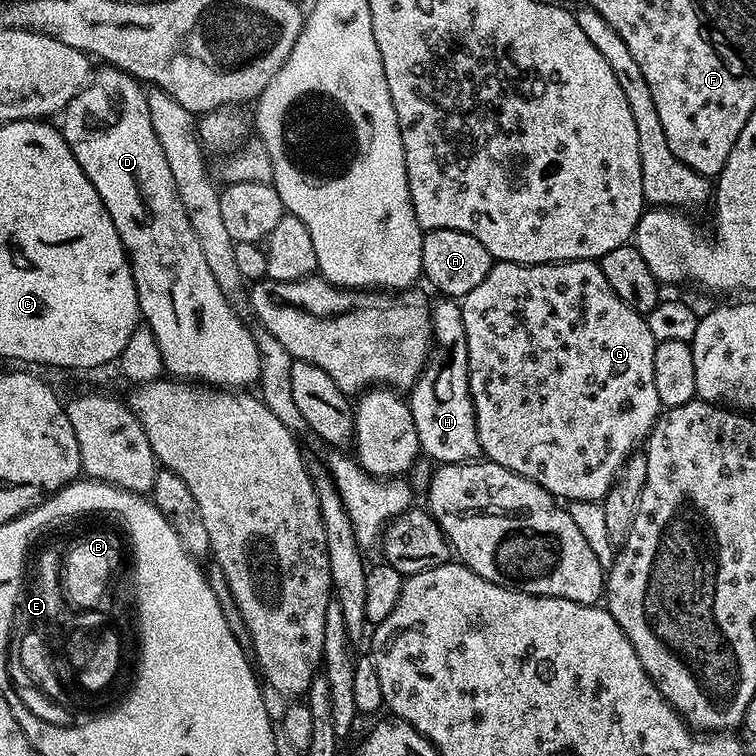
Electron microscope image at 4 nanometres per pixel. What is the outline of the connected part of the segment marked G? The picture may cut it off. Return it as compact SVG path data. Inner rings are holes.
M562 260L558 264L493 263L490 274L482 278L480 285L462 297L460 309L462 322L466 326L468 385L481 453L498 466L506 466L506 470L514 470L514 474L530 478L530 482L542 486L561 501L603 501L610 486L616 481L620 468L637 451L638 446L647 441L662 411L658 390L654 387L654 350L657 340L650 332L647 319L635 312L611 289L599 263L594 260Z

